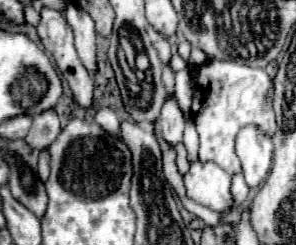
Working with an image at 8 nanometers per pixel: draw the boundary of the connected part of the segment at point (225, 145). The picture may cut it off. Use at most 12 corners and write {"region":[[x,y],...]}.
{"region":[[211,59],[191,111],[201,161],[241,167],[237,131],[277,129],[263,69]]}

